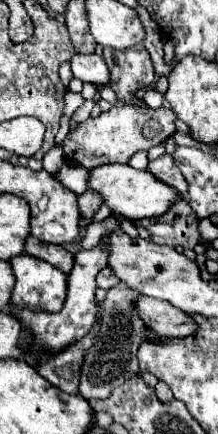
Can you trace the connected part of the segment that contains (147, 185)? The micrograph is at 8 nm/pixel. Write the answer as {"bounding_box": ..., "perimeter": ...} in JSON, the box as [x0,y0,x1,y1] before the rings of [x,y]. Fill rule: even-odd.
{"bounding_box":[89,164,179,220],"perimeter":[[[105,164],[91,170],[89,188],[103,196],[103,204],[111,208],[111,212],[119,212],[129,220],[143,220],[143,218],[159,218],[163,216],[179,198],[179,192],[155,178],[147,170],[135,170],[129,164]]]}

